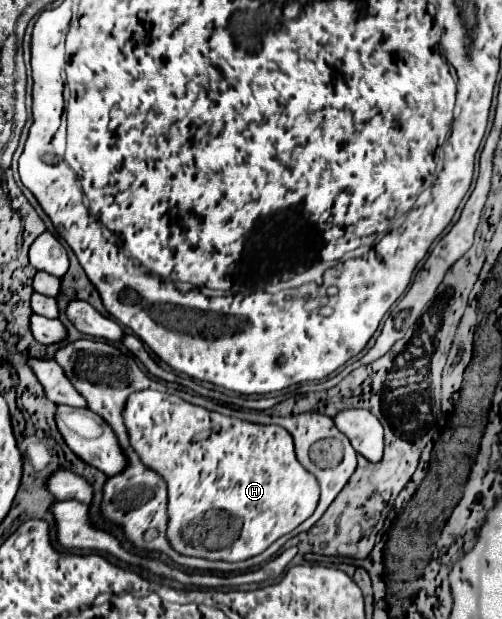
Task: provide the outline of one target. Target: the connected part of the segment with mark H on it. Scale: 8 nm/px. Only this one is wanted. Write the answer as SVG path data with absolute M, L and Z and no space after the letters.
M160 391L132 393L124 407L124 421L130 443L144 465L158 471L168 483L168 539L178 553L214 561L244 561L294 531L316 511L320 485L300 465L292 435L280 425L260 425L226 417Z

